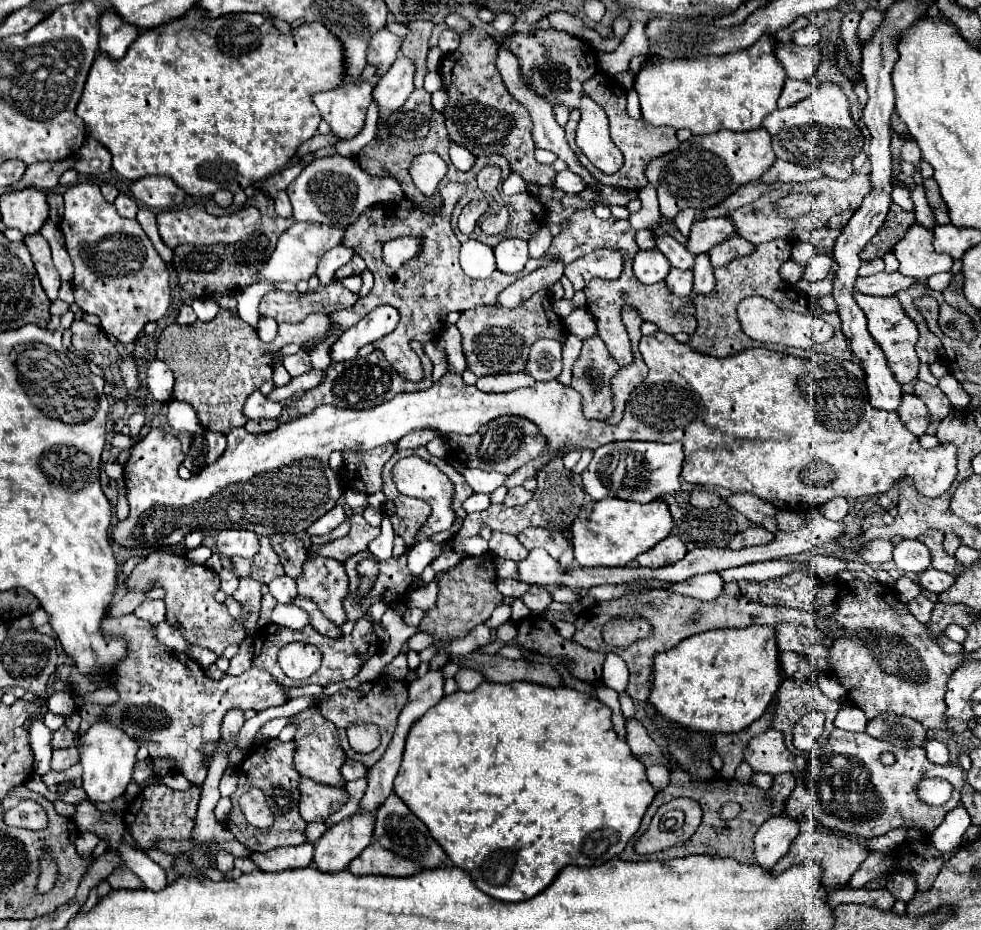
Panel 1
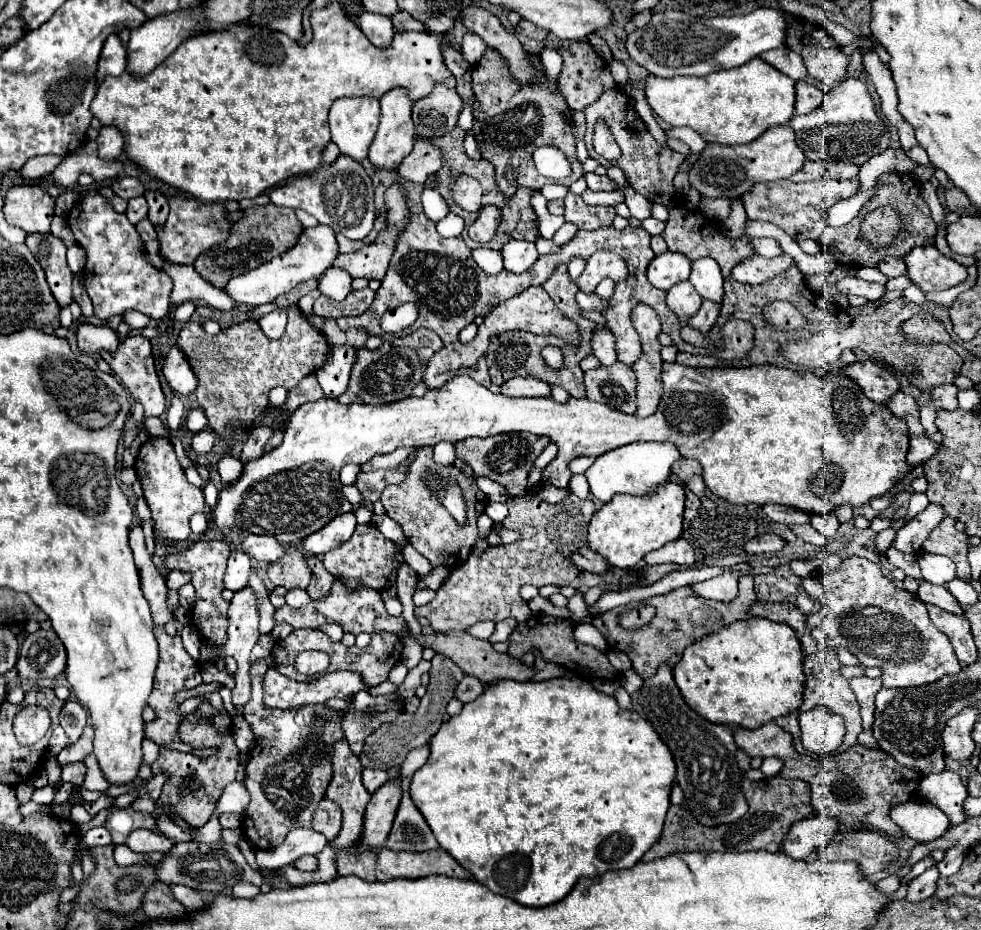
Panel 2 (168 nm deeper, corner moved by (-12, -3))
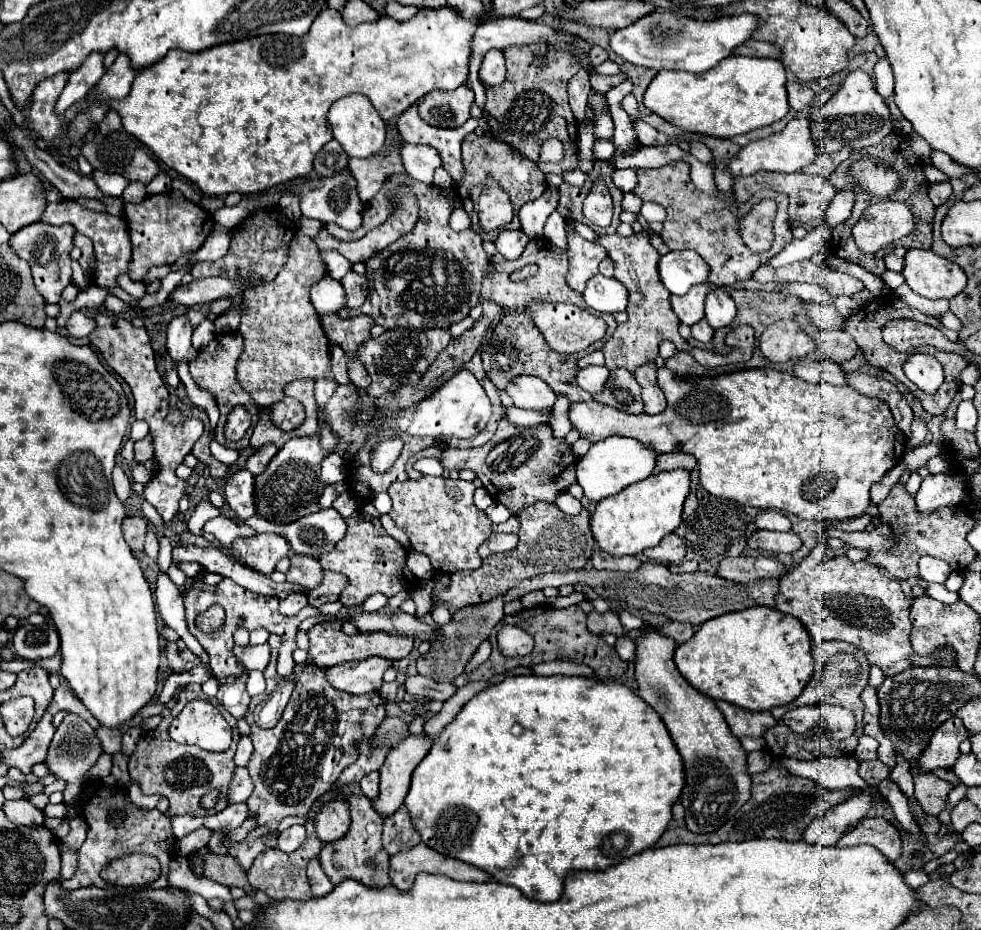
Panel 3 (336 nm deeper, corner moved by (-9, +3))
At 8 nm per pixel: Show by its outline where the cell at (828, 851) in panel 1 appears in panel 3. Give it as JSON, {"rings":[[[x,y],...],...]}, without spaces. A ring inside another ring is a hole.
{"rings":[[[864,818],[856,828],[852,828],[836,846],[858,846],[870,844],[886,854],[890,862],[898,860],[902,854],[900,832],[884,818]]]}

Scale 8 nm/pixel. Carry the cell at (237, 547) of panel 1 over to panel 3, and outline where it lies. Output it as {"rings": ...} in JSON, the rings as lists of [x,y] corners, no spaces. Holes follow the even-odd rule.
{"rings":[[[258,534],[254,538],[238,538],[232,542],[232,554],[248,568],[270,576],[284,556],[290,554],[286,538],[278,534]]]}

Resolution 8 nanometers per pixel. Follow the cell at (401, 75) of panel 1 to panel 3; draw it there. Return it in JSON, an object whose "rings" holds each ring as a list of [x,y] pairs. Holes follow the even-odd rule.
{"rings":[[[388,126],[388,140],[384,144],[382,154],[374,154],[372,158],[350,158],[348,170],[356,178],[356,192],[362,204],[368,204],[376,192],[382,188],[386,176],[390,174],[406,174],[402,160],[400,160],[400,148],[392,148],[392,142],[396,140],[398,130],[396,126]]]}

